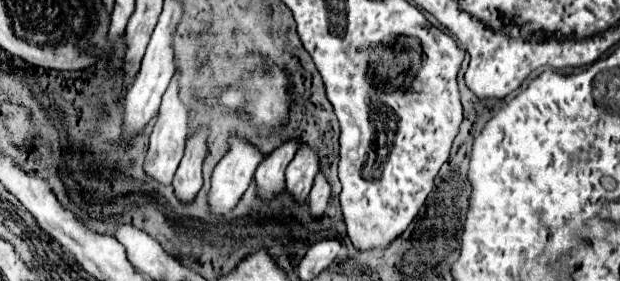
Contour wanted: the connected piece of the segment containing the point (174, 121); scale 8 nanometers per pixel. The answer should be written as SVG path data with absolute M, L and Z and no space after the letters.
M173 78L167 92L163 94L163 102L161 102L157 122L155 122L155 128L153 128L153 134L151 134L149 150L147 150L147 156L145 156L145 162L143 162L143 172L149 178L157 180L159 184L169 186L173 176L175 176L175 170L177 170L177 166L183 158L185 136L187 136L187 110L177 96L177 80Z

